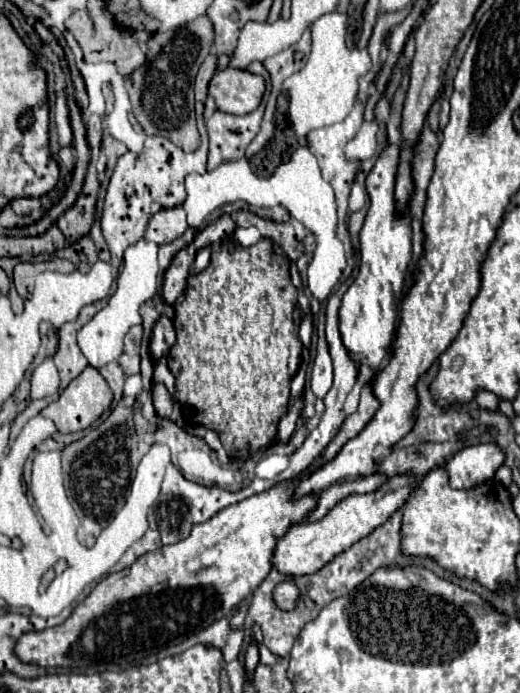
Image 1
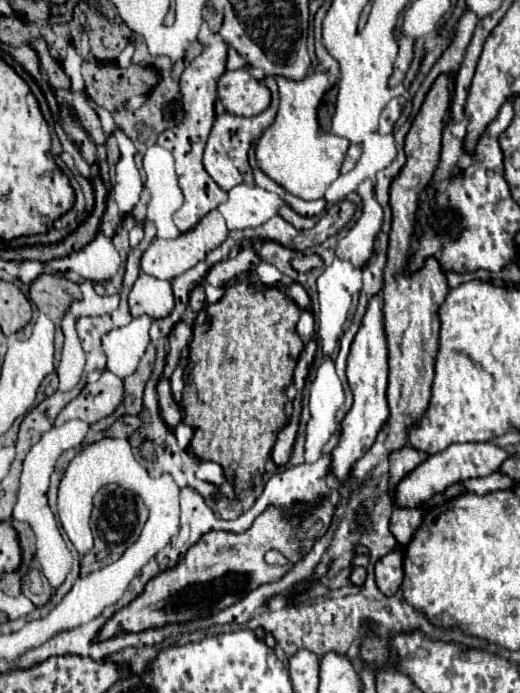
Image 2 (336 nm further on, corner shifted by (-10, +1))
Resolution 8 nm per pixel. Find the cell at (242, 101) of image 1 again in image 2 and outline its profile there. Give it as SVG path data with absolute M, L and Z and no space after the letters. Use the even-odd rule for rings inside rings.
M245 68L227 70L217 84L219 100L235 116L257 116L271 102L269 88L255 80Z

